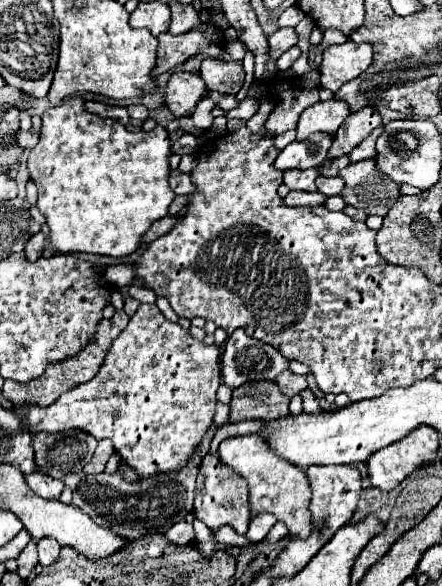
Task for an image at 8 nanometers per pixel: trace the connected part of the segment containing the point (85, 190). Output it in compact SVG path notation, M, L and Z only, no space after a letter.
M74 96L58 106L52 106L48 108L44 114L42 114L42 134L40 134L40 142L36 148L30 150L30 156L28 156L28 174L30 174L30 180L38 186L38 210L44 214L46 218L46 224L50 228L50 234L48 234L48 240L52 244L52 248L56 252L88 252L88 254L106 254L106 256L114 256L114 258L122 258L122 256L128 256L132 254L138 246L140 246L140 238L142 234L150 228L150 224L154 220L160 220L166 216L168 212L168 206L172 204L174 200L174 192L168 188L168 174L170 174L170 166L168 166L168 156L170 156L170 142L168 142L168 134L166 130L158 124L152 132L128 132L120 122L116 120L110 120L110 118L100 118L98 114L92 114L92 112L86 112L84 110L84 98L80 96Z

